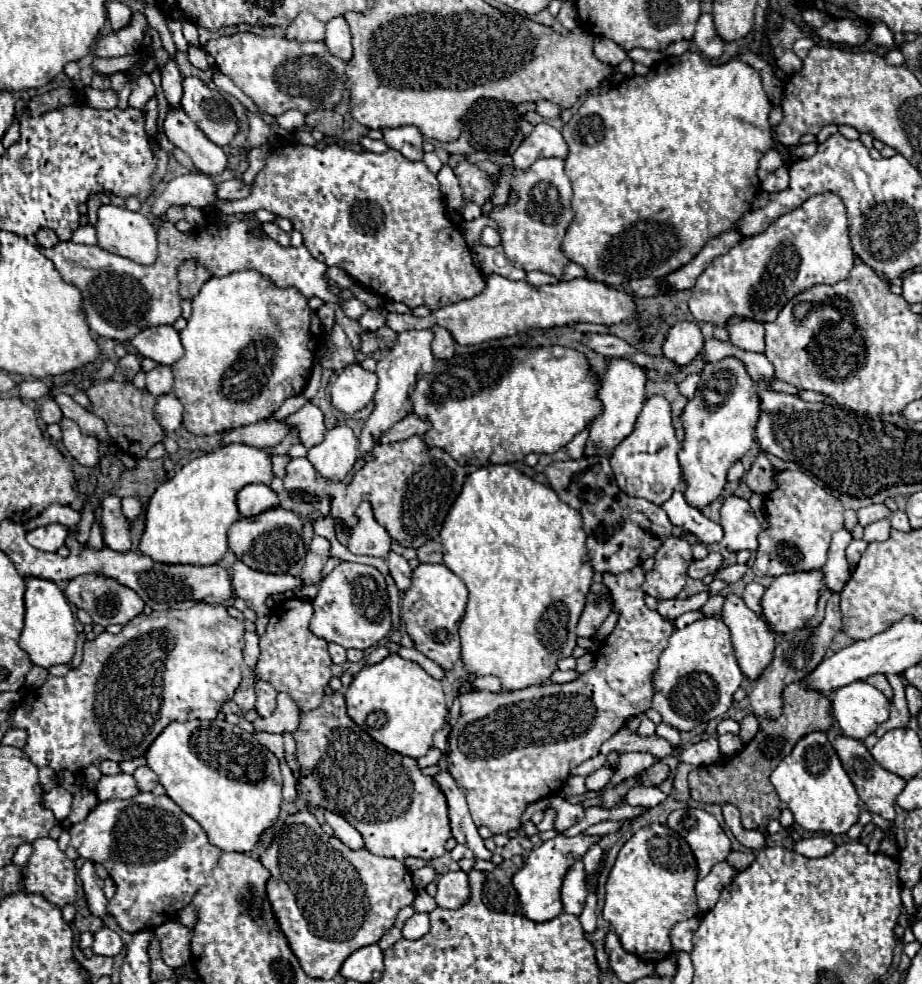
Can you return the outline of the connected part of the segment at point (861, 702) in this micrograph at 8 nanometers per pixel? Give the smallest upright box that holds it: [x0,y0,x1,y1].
[832,681,890,741]

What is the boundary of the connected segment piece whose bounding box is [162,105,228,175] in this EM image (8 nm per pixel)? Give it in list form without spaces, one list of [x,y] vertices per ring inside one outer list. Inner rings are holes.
[[[180,105],[168,109],[166,117],[164,117],[164,133],[166,137],[184,153],[190,155],[194,167],[206,175],[214,175],[214,173],[222,173],[228,159],[224,155],[224,151],[212,143],[200,129],[198,125],[184,113],[184,109]]]

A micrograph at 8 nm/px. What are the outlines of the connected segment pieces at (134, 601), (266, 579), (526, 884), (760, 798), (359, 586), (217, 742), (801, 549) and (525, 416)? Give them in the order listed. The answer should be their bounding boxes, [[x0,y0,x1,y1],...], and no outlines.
[[64,575,144,627],[232,559,300,635],[512,835,600,923],[688,683,832,829],[310,563,390,649],[144,717,282,853],[754,471,844,577],[412,347,602,467]]

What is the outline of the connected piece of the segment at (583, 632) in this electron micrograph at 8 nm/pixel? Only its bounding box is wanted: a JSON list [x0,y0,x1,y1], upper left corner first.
[576,577,612,637]

